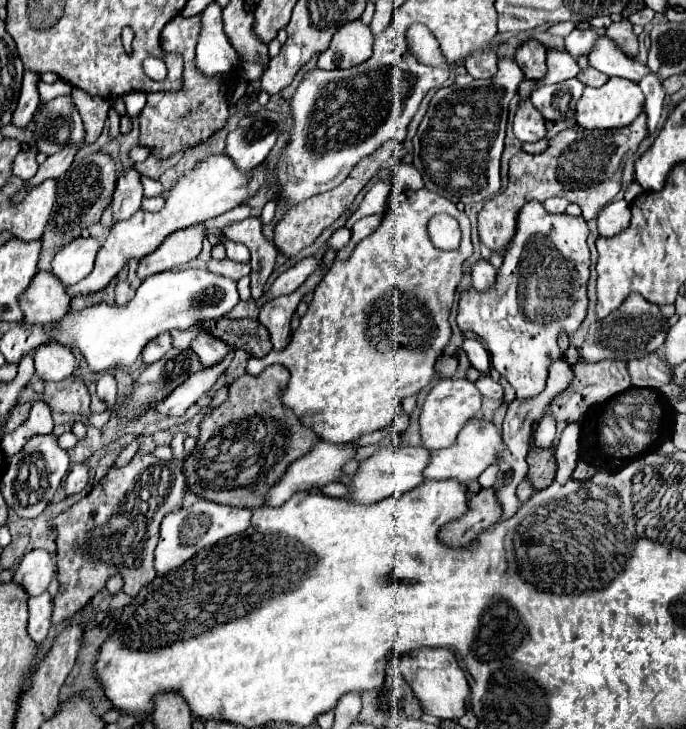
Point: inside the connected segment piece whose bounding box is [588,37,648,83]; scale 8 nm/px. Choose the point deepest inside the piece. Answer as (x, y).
(606, 57)

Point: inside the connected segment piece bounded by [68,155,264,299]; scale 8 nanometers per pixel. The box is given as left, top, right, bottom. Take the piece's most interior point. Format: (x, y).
(213, 187)

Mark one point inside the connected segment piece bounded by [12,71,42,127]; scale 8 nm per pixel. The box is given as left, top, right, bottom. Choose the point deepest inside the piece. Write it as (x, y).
(29, 100)

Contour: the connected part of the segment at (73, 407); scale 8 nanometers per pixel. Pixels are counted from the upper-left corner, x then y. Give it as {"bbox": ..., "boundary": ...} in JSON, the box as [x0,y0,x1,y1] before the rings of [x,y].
{"bbox":[40,377,90,415],"boundary":[[[68,377],[62,383],[44,383],[44,391],[40,393],[40,399],[52,409],[52,411],[70,411],[88,415],[90,409],[90,393],[82,379]]]}

